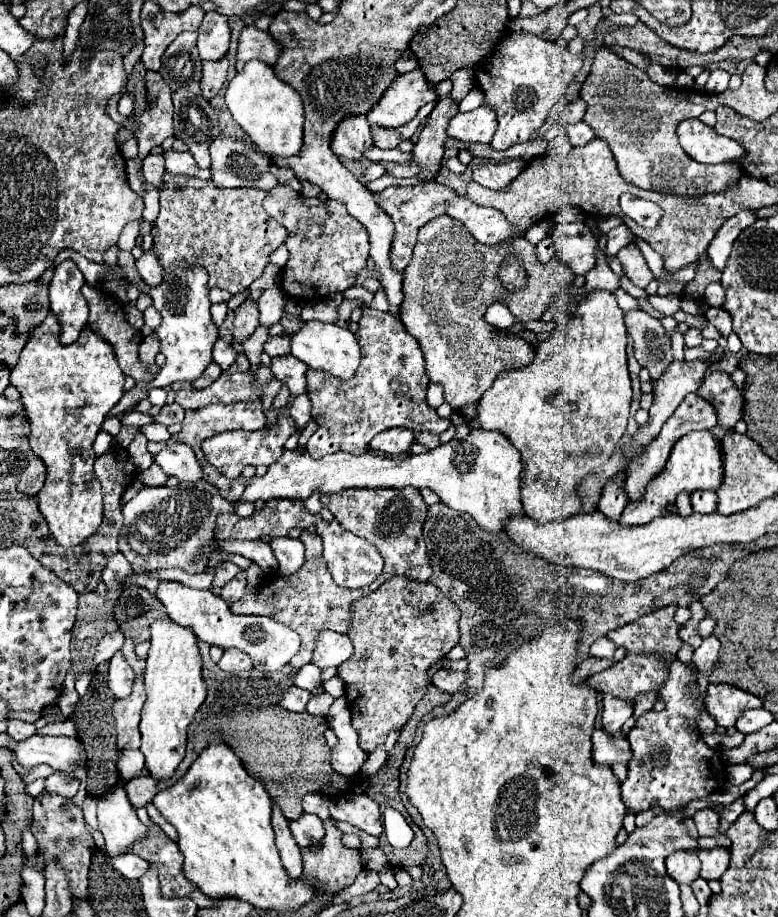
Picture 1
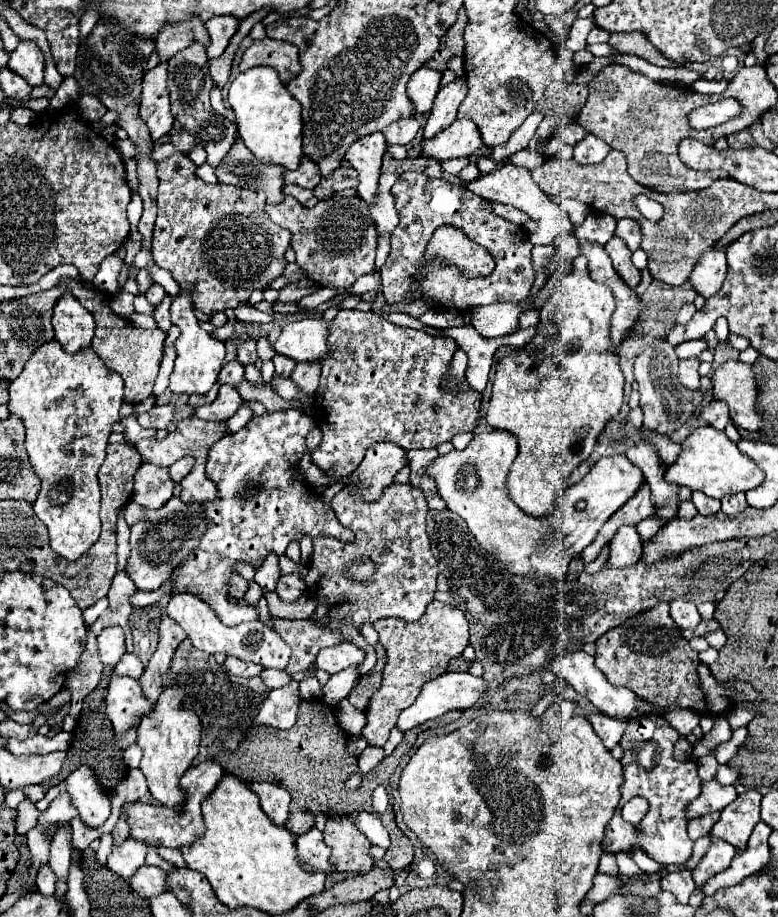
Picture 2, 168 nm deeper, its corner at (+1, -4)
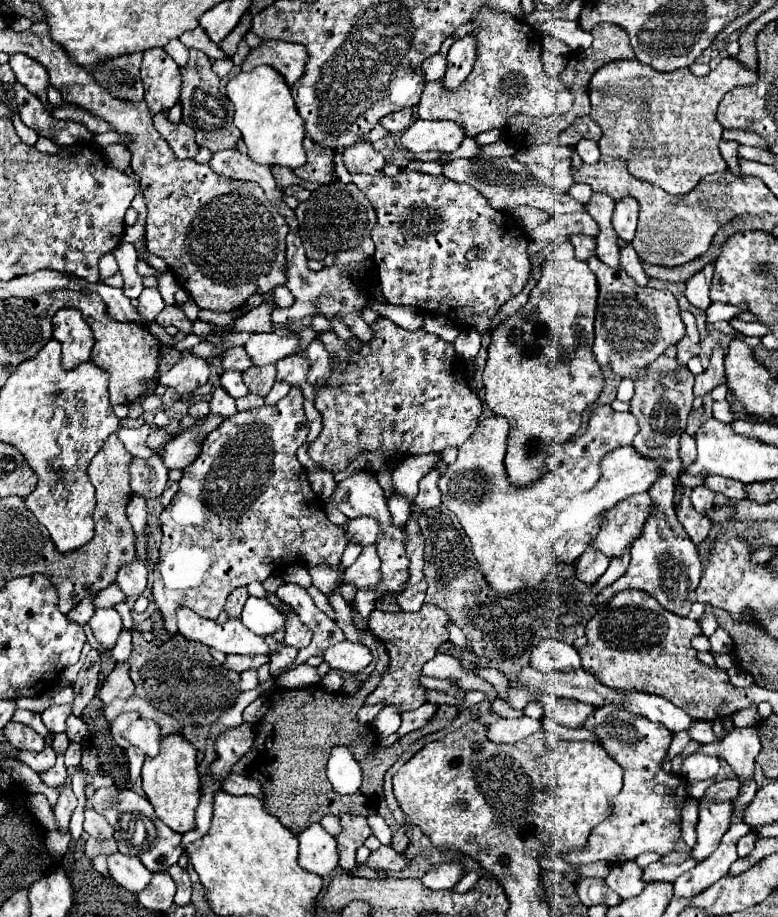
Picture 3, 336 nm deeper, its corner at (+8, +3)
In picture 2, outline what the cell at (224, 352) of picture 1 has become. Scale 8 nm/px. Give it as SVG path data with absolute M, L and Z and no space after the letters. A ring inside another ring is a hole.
M237 360L227 362L219 374L219 382L229 384L233 388L239 388L239 384L243 382L243 366Z

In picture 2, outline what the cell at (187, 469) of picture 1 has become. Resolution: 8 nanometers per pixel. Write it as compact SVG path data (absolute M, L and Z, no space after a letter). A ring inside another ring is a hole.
M185 456L185 458L177 460L173 466L169 466L169 474L171 474L173 482L181 482L191 472L193 466L195 466L195 458L191 458L191 456Z

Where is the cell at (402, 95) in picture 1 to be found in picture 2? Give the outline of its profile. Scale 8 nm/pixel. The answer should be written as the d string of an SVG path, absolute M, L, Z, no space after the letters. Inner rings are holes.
M421 68L411 76L409 82L409 96L415 102L417 114L427 114L431 112L433 100L439 92L441 86L441 74L431 68Z

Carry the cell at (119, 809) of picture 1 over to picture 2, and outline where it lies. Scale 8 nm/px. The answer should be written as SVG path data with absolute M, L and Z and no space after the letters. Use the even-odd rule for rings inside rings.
M129 838L127 842L113 846L113 852L107 860L107 868L119 874L123 880L129 880L145 864L145 856L147 848L143 846L143 842L135 842L133 838Z

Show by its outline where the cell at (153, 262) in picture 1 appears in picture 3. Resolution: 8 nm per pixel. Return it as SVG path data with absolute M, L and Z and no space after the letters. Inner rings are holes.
M146 287L142 291L142 295L138 297L138 313L146 319L146 321L154 321L156 315L164 309L164 301L158 293L156 287Z

